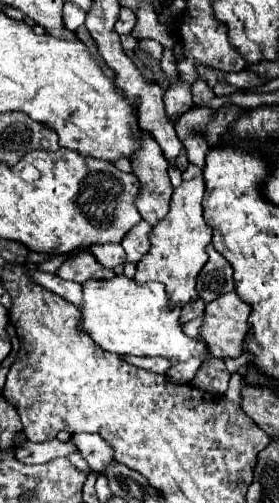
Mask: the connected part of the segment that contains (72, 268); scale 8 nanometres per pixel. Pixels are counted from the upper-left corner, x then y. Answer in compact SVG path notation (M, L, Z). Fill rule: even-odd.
M82 250L74 258L64 262L58 268L56 276L64 278L64 280L74 280L74 282L84 284L88 280L110 280L116 274L114 274L114 270L104 268L88 250Z

